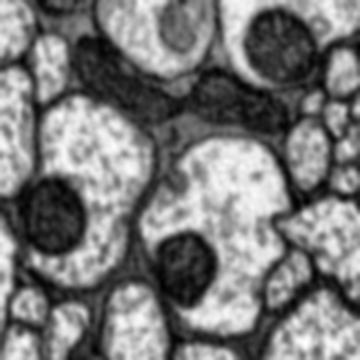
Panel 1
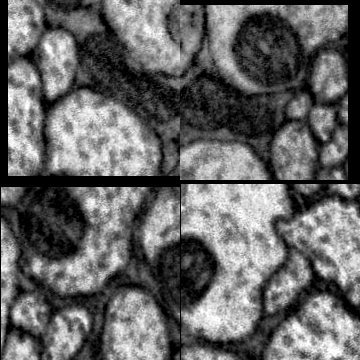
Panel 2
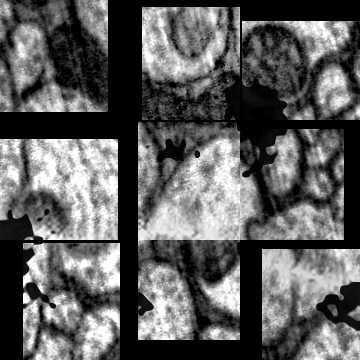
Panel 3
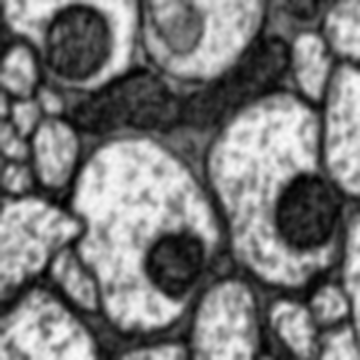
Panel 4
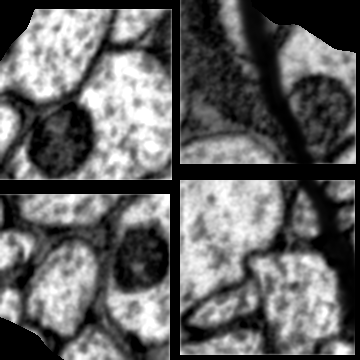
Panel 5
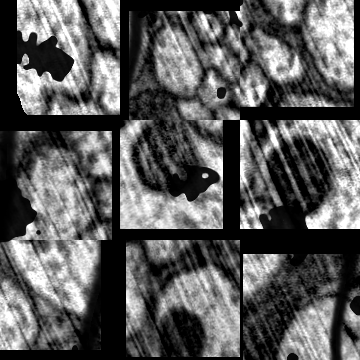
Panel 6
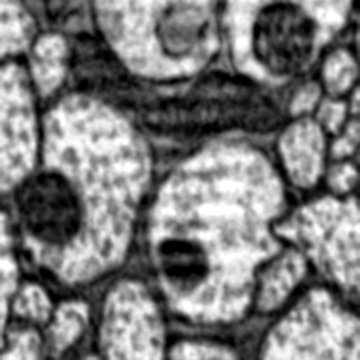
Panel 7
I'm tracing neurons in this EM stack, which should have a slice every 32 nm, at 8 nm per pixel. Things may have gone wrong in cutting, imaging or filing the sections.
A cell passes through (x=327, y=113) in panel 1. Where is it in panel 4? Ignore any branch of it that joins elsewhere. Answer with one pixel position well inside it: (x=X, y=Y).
(x=24, y=114)

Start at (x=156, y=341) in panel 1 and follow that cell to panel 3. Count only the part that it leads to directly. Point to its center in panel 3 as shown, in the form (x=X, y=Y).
(x=162, y=319)

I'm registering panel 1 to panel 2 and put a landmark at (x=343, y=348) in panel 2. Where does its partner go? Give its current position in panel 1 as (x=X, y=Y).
(x=342, y=344)

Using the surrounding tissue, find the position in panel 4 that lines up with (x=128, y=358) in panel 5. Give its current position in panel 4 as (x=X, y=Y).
(x=131, y=348)

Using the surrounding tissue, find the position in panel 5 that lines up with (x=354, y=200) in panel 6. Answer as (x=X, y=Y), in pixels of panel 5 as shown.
(x=119, y=130)

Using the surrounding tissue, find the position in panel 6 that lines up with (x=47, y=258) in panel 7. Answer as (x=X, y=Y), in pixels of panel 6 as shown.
(x=283, y=130)

